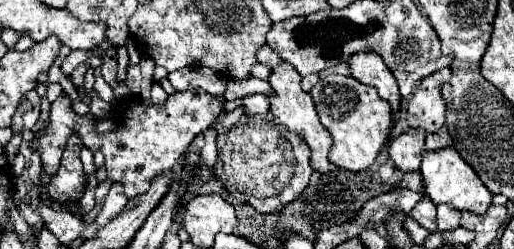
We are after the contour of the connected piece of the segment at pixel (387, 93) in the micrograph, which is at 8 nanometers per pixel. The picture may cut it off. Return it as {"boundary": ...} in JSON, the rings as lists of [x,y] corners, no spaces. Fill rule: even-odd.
{"boundary":[[[374,53],[352,55],[348,59],[348,65],[350,65],[354,79],[378,89],[378,95],[390,103],[392,113],[400,111],[402,95],[398,91],[398,83],[394,79],[394,75],[390,73],[390,69],[382,63],[380,55],[374,55]]]}

